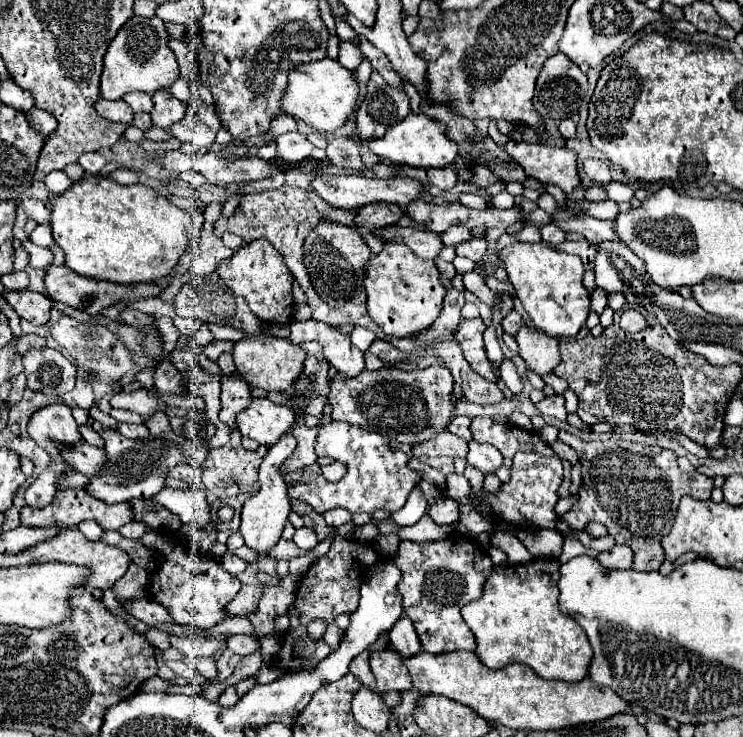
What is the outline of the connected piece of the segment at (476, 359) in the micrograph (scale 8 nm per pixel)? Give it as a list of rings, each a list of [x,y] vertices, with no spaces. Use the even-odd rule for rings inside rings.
[[[481,318],[461,320],[461,324],[457,328],[457,340],[459,340],[463,356],[471,364],[471,368],[477,374],[481,374],[483,378],[491,380],[491,362],[485,354],[483,332],[485,332],[485,324]]]

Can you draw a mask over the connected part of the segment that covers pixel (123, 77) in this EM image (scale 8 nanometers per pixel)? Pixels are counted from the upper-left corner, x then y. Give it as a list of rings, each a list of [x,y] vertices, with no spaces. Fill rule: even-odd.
[[[157,16],[129,18],[111,40],[107,54],[103,58],[103,74],[101,74],[101,96],[105,100],[121,100],[127,92],[157,92],[169,90],[169,86],[179,76],[179,66],[175,54],[167,48],[169,34],[165,30],[165,22]]]

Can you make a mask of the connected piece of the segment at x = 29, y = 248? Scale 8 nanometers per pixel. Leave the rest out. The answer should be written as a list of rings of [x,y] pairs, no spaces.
[[[25,240],[21,246],[23,246],[23,250],[29,254],[29,266],[33,266],[33,268],[37,268],[37,270],[45,270],[45,268],[53,262],[53,254],[51,254],[47,248],[35,246],[35,244],[29,242],[29,240]]]

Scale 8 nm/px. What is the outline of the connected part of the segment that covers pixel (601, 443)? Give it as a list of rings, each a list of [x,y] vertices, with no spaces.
[[[559,432],[559,440],[573,446],[583,466],[583,484],[577,504],[563,516],[571,528],[583,530],[587,522],[601,522],[617,544],[627,544],[635,552],[633,570],[659,570],[665,560],[661,546],[663,534],[671,530],[679,498],[689,494],[697,500],[709,500],[713,478],[699,472],[683,472],[677,466],[673,450],[659,446],[627,442],[619,438],[583,442],[569,432]]]

